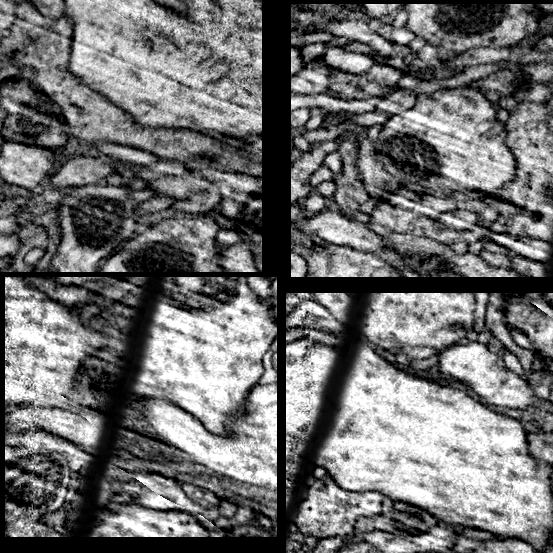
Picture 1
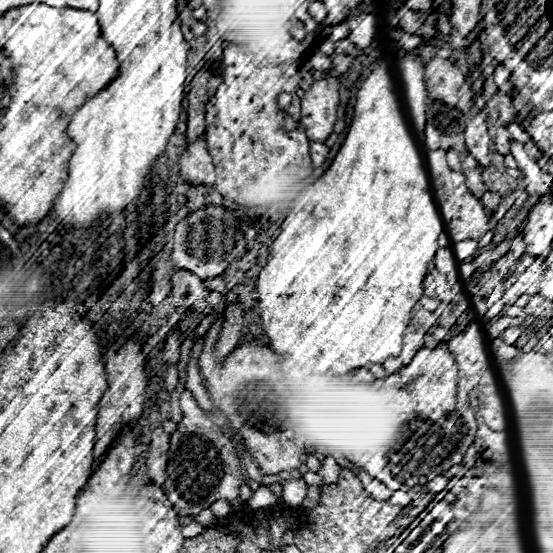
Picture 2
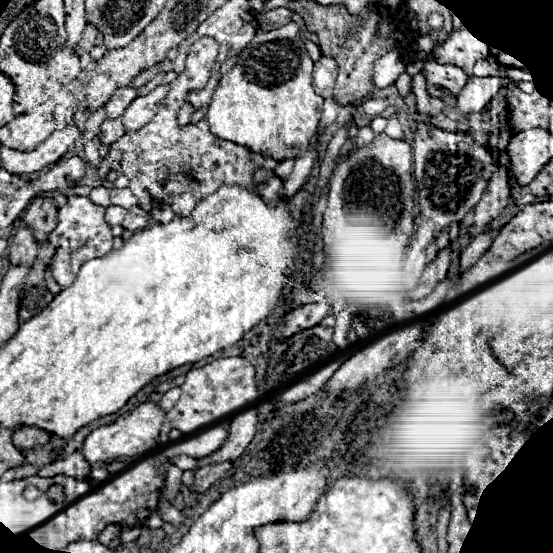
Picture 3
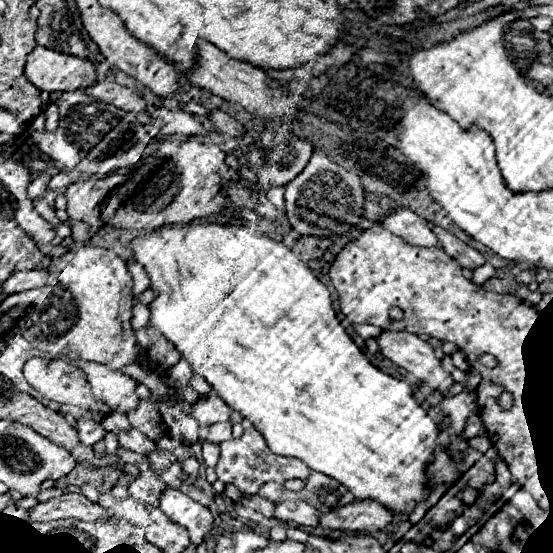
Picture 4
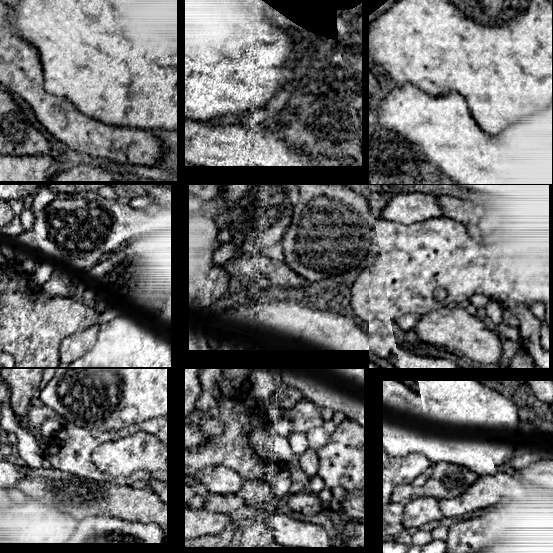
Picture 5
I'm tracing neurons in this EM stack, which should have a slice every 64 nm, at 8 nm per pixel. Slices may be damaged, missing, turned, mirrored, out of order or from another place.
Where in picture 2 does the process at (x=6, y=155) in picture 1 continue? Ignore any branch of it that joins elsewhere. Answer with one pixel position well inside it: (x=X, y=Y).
(x=161, y=537)

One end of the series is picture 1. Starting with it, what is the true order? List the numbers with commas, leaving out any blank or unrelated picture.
1, 3, 5, 4, 2

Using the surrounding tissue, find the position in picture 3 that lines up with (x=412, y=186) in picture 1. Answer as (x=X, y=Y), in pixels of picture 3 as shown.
(x=247, y=48)

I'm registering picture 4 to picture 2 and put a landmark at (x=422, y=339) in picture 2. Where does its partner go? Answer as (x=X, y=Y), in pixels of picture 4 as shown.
(x=149, y=353)

